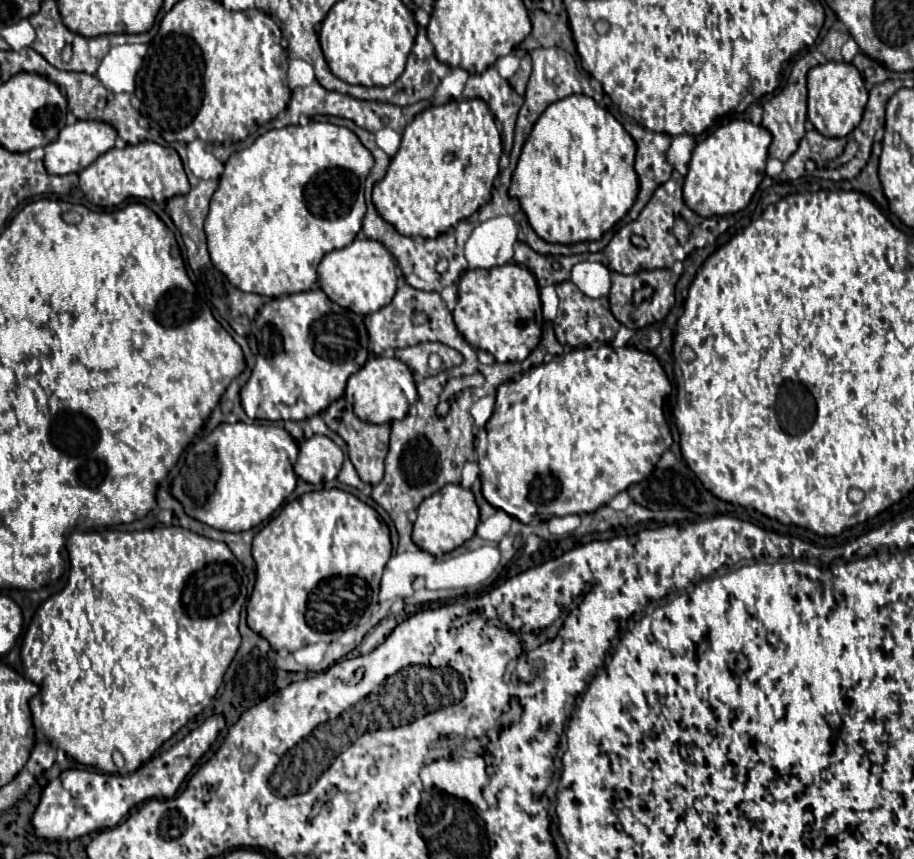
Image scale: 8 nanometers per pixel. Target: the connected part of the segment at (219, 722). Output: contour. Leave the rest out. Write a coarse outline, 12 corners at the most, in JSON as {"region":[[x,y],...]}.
{"region":[[207,718],[133,774],[65,770],[33,812],[45,840],[173,798],[225,726]]}

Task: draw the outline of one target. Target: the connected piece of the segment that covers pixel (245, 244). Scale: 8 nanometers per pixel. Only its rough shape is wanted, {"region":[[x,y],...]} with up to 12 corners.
{"region":[[311,120],[225,162],[205,234],[235,288],[309,290],[373,156]]}

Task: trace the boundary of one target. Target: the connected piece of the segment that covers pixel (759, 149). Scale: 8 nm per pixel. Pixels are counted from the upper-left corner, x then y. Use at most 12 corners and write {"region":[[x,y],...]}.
{"region":[[733,120],[701,140],[683,182],[699,216],[743,210],[771,134]]}

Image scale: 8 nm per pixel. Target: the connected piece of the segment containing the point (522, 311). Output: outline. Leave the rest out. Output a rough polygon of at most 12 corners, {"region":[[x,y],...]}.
{"region":[[515,262],[465,270],[453,320],[497,362],[541,340],[533,274]]}

